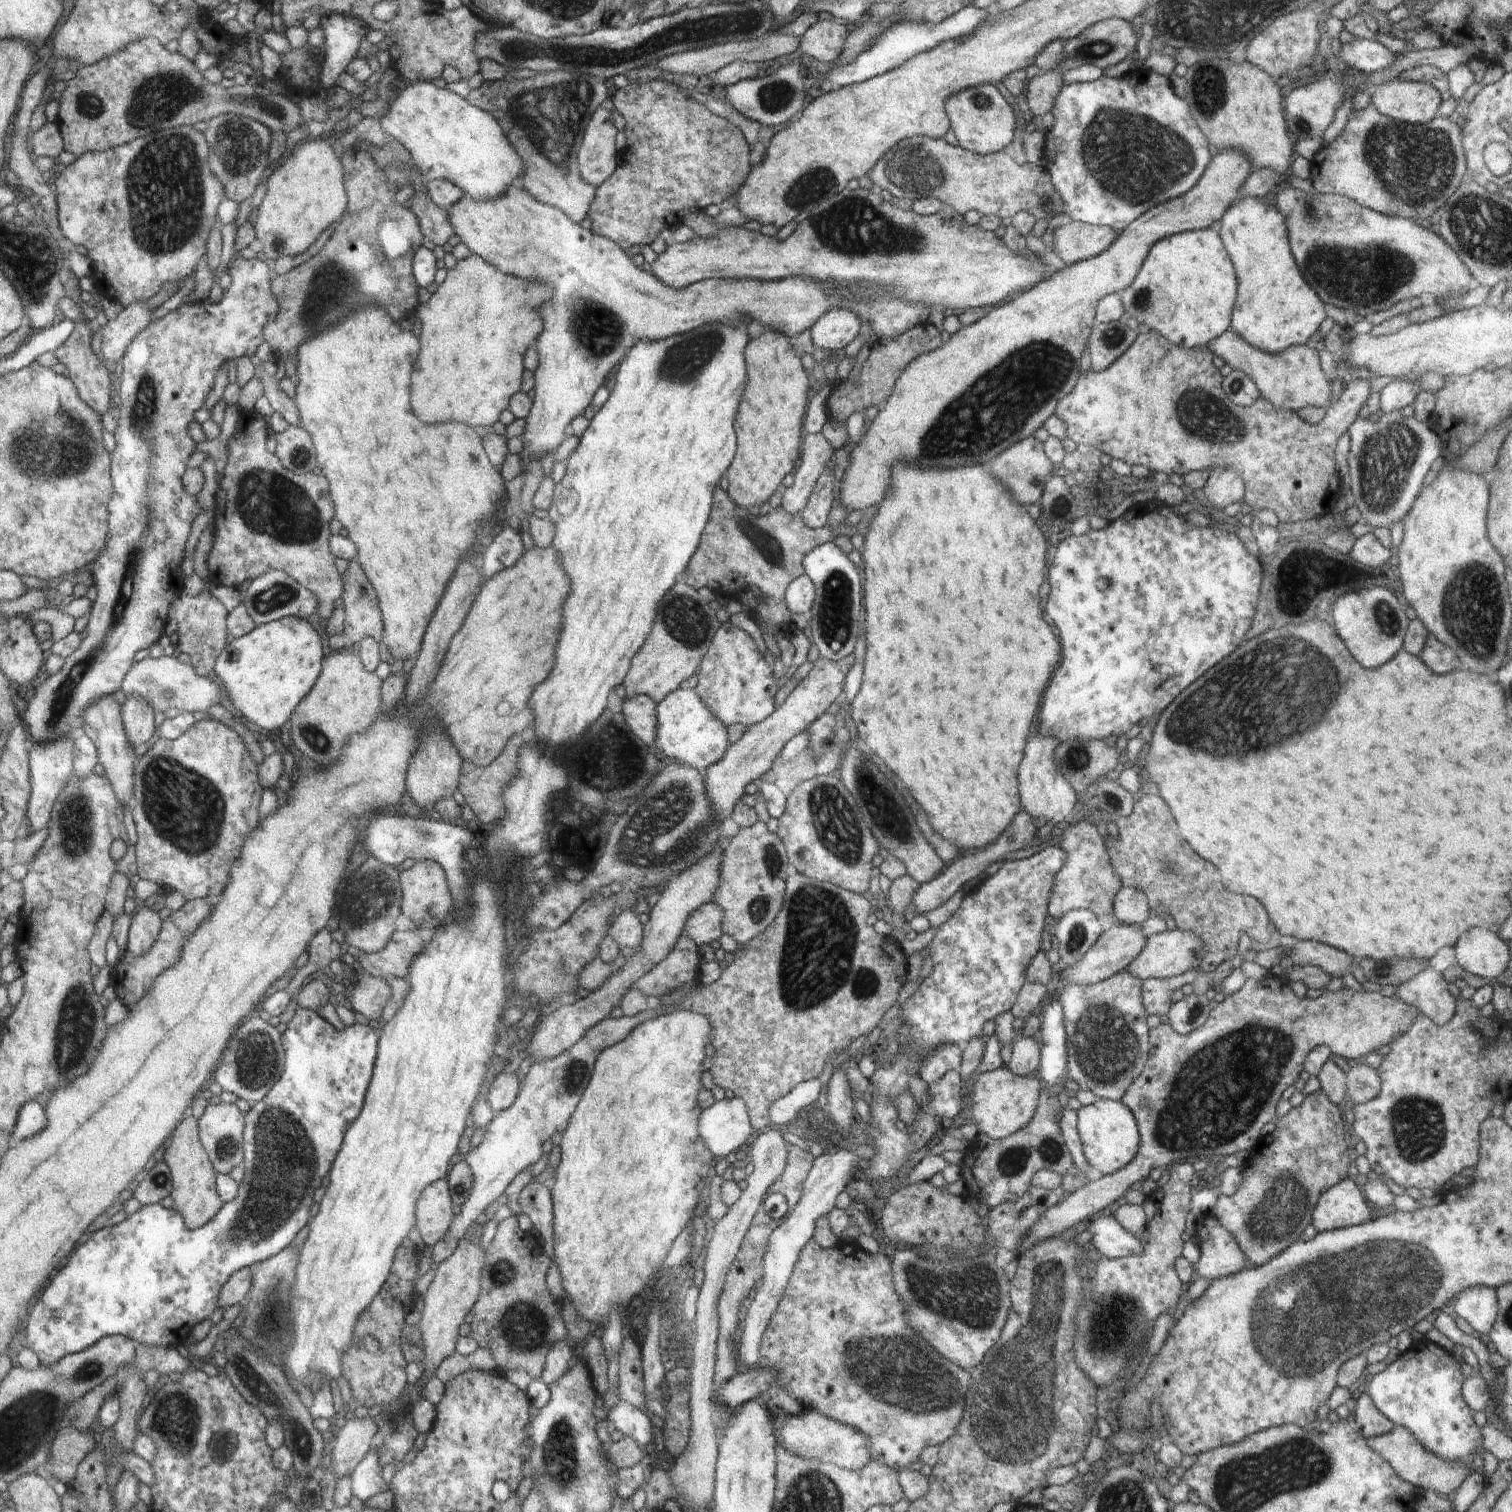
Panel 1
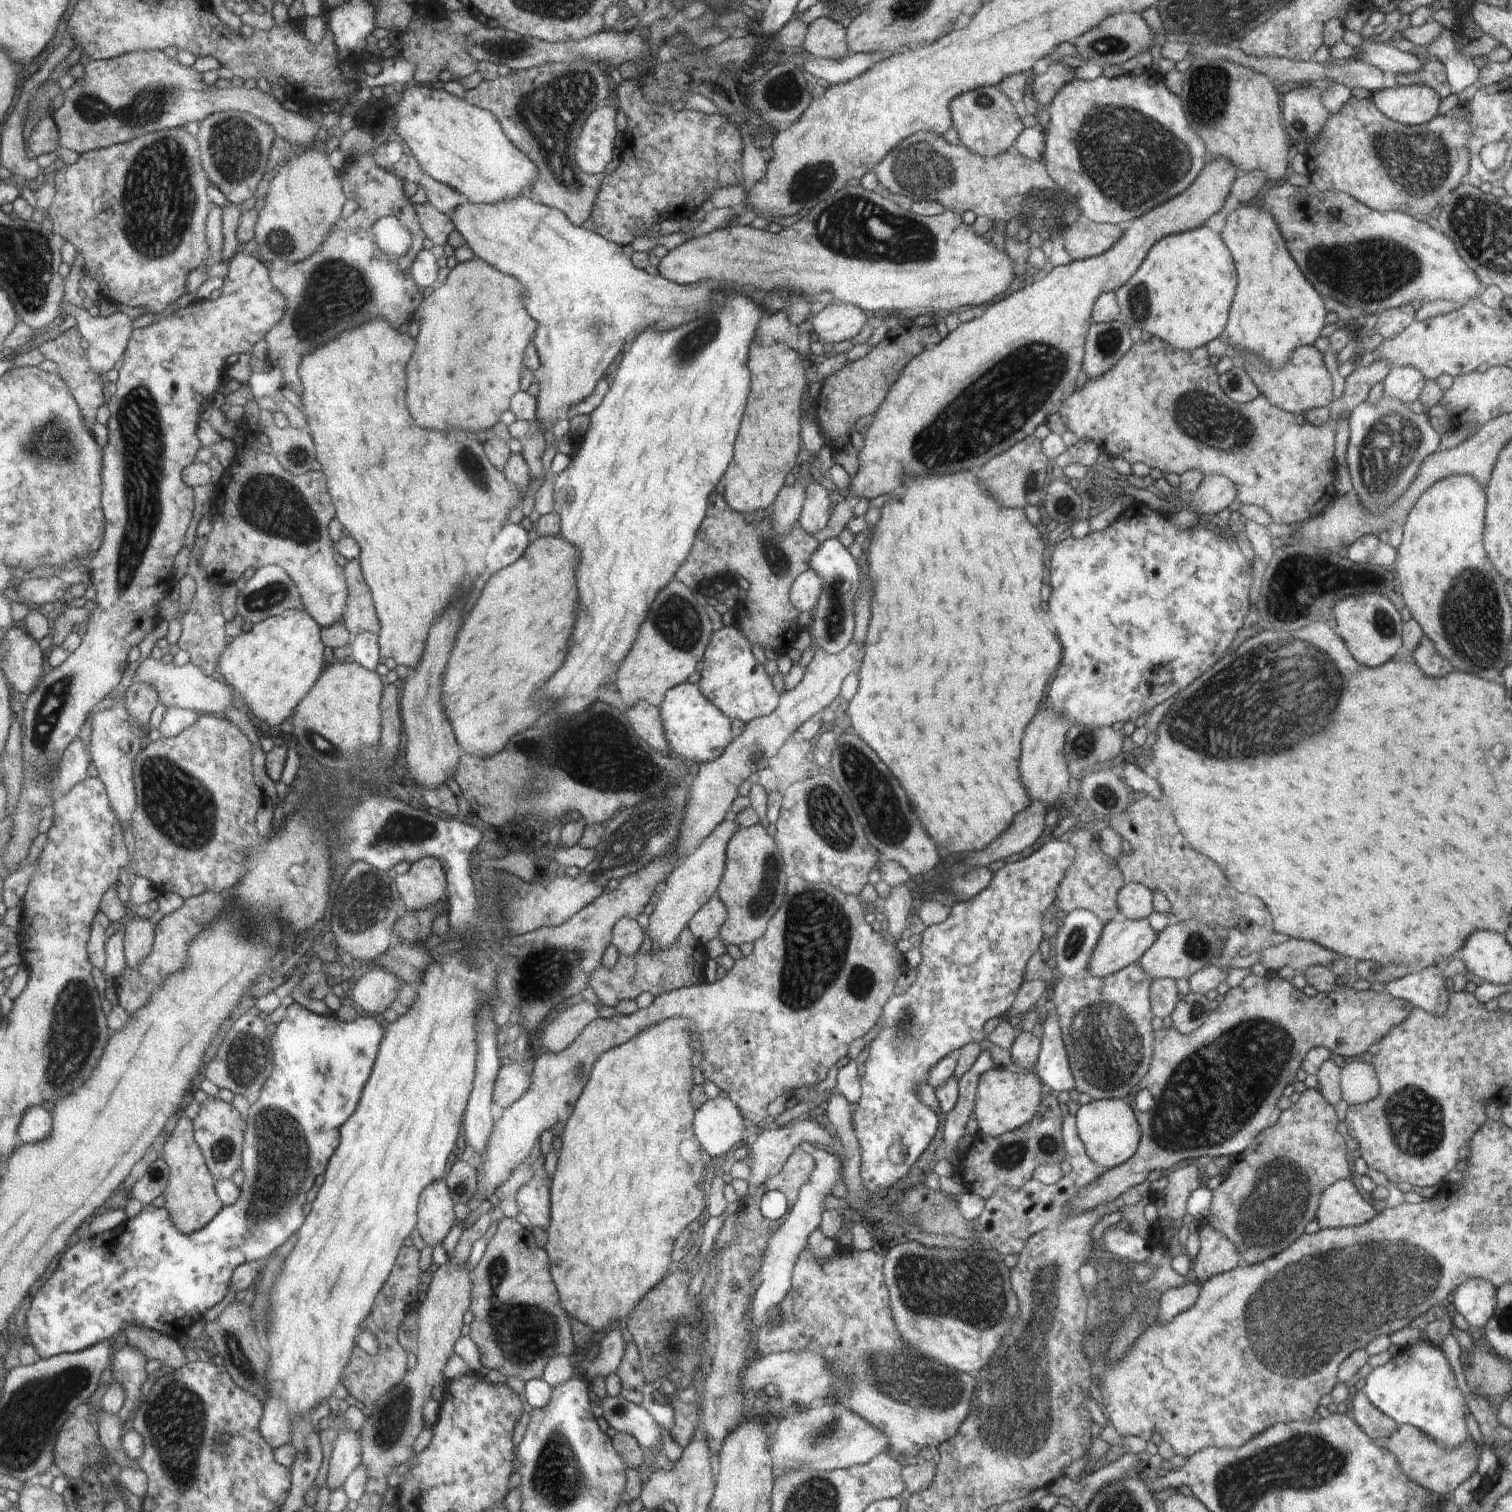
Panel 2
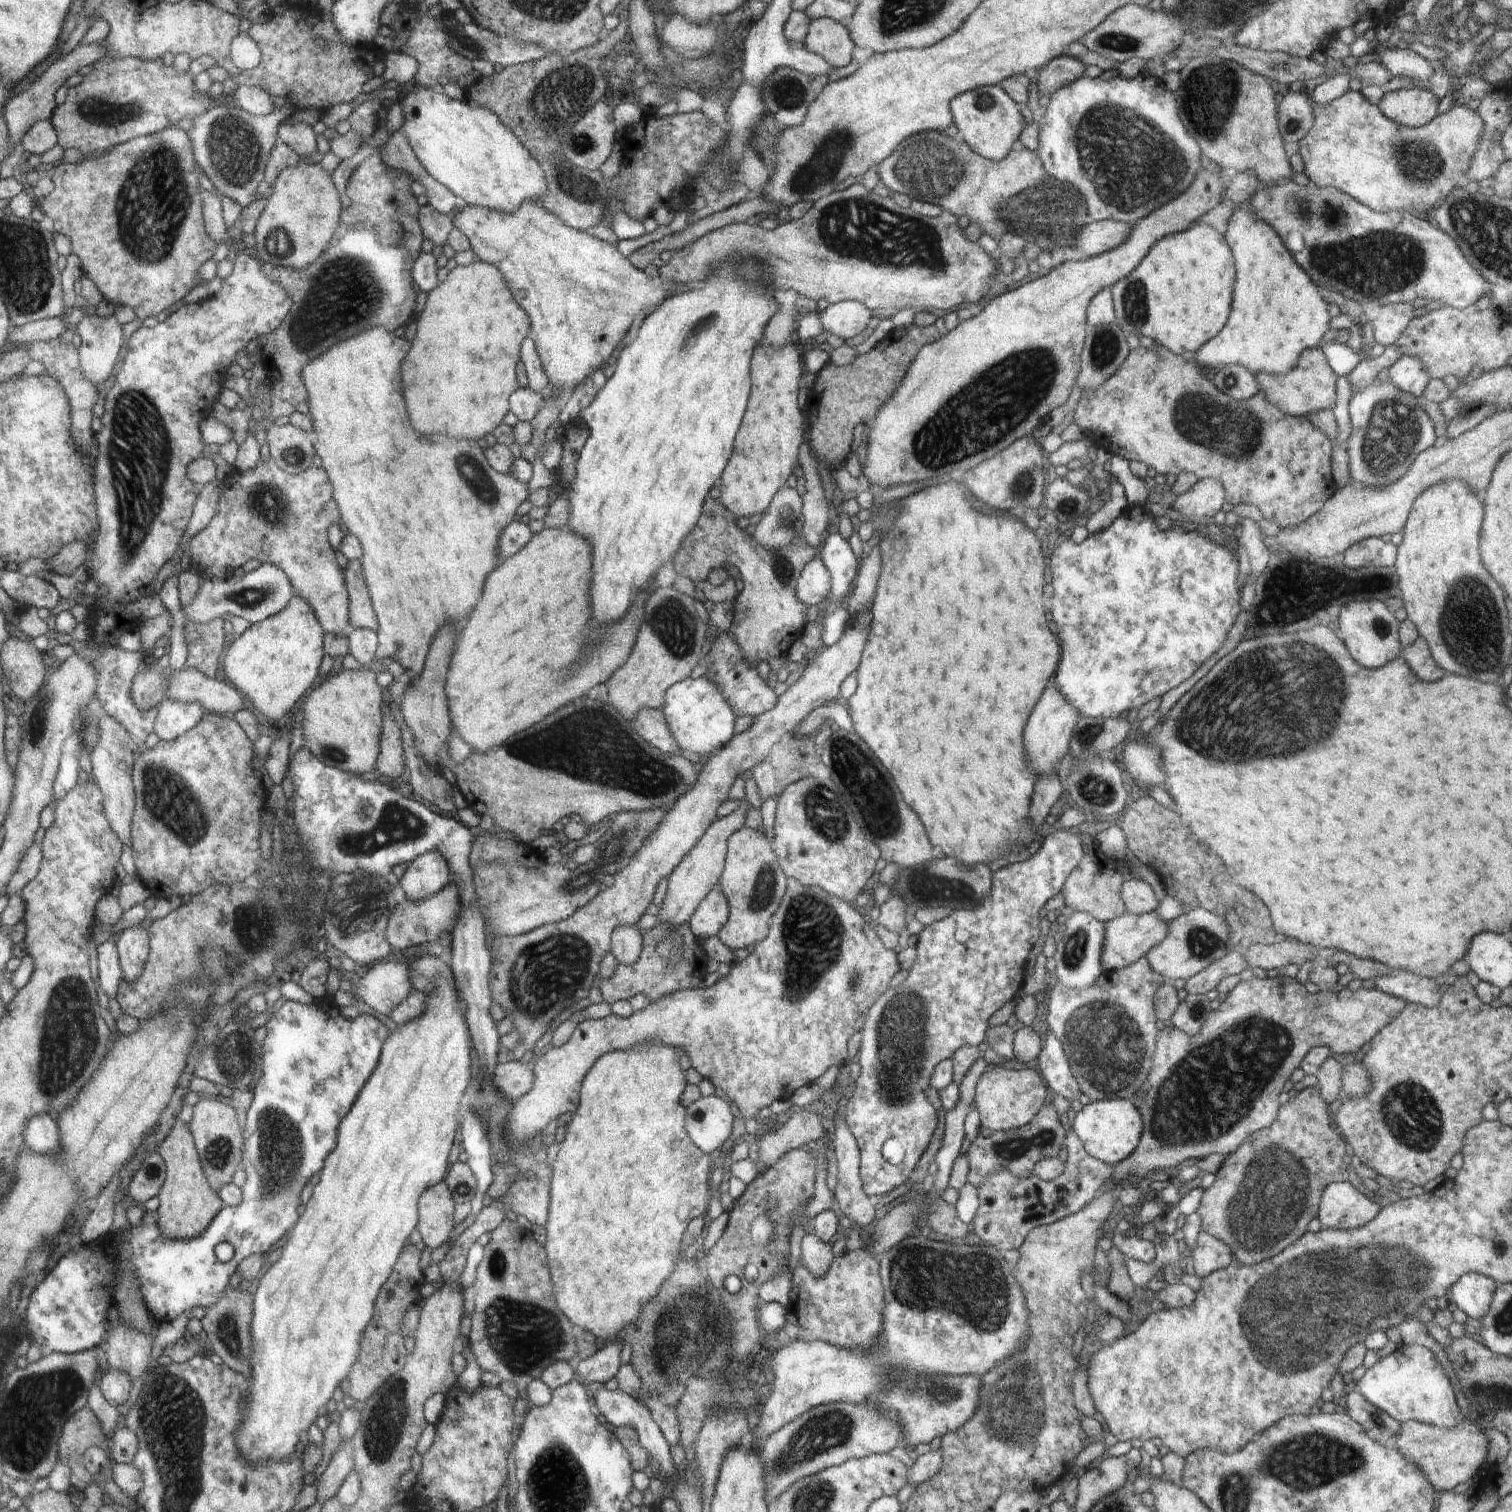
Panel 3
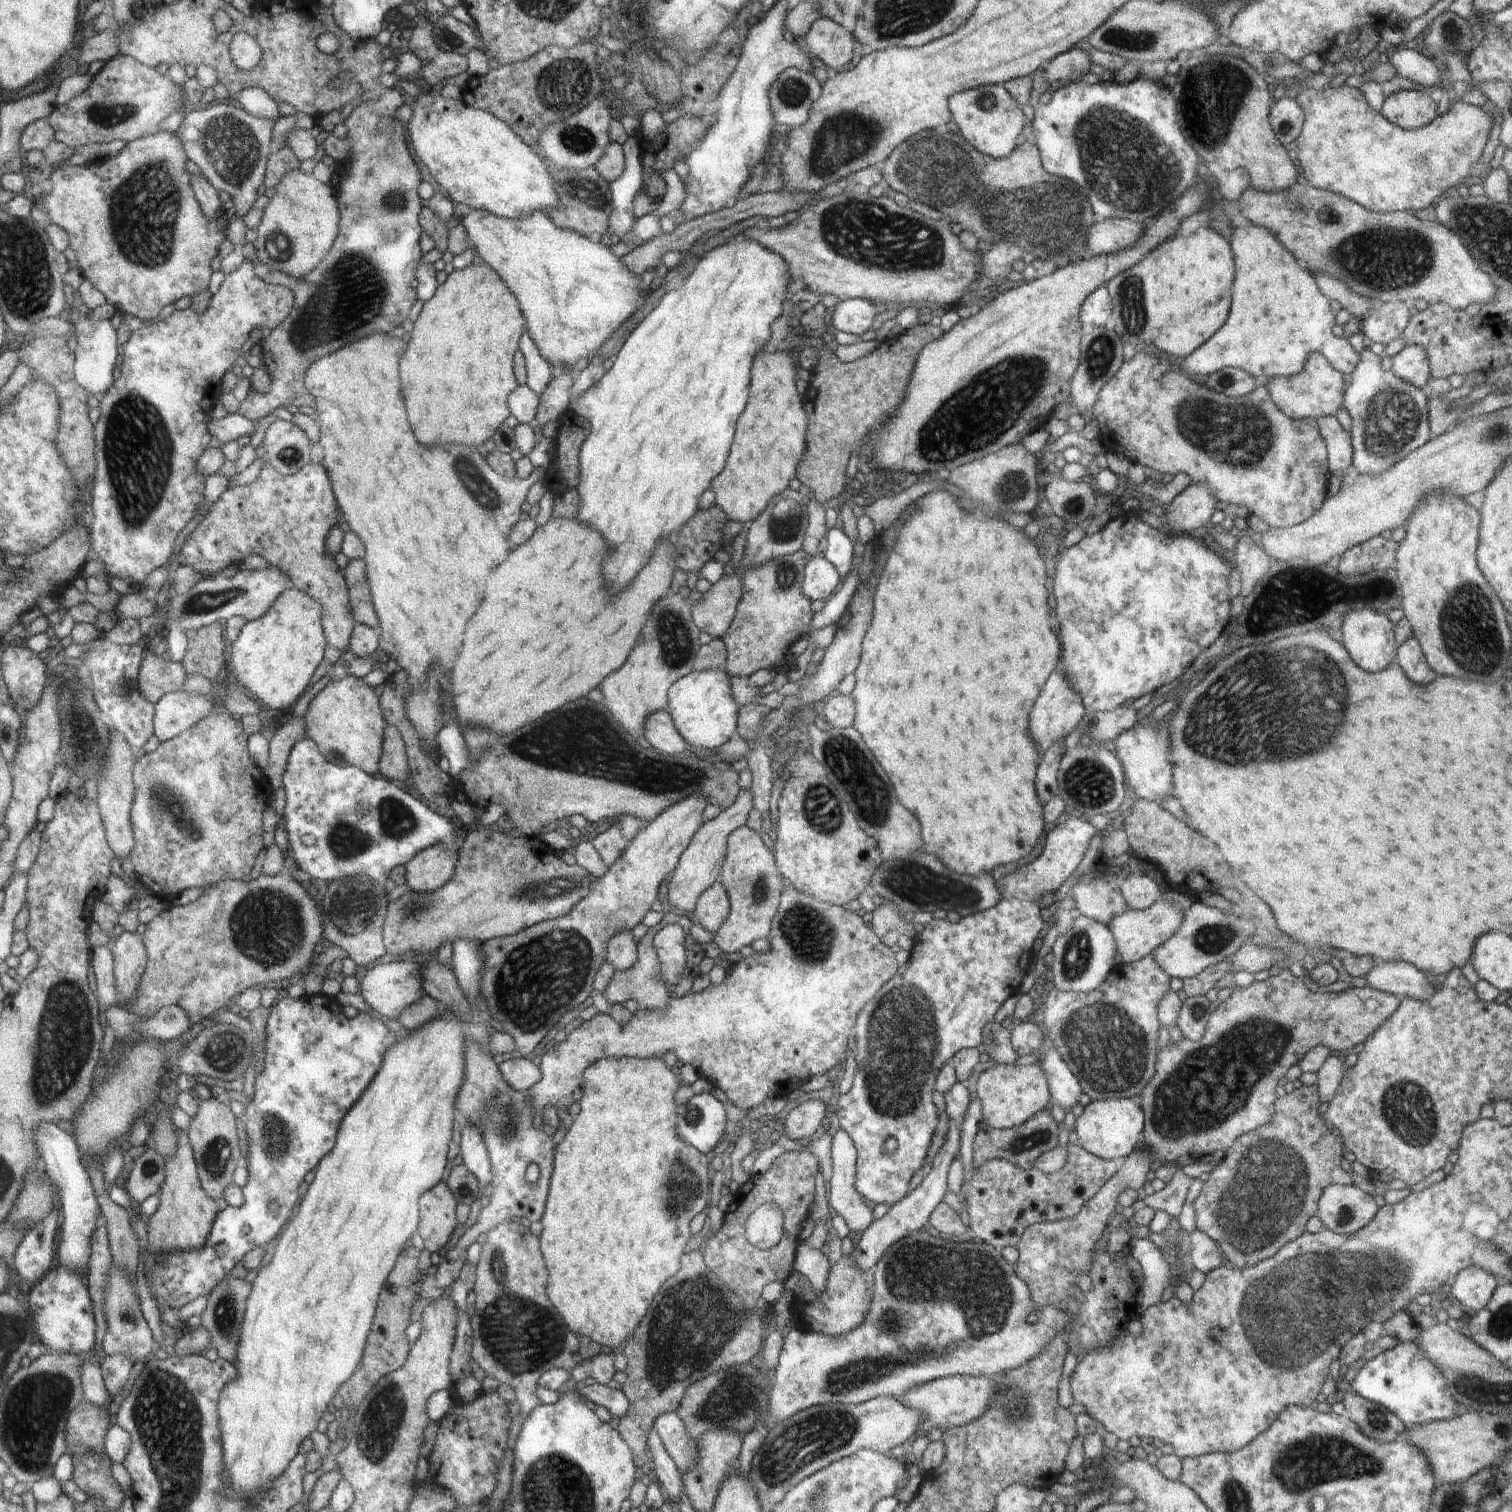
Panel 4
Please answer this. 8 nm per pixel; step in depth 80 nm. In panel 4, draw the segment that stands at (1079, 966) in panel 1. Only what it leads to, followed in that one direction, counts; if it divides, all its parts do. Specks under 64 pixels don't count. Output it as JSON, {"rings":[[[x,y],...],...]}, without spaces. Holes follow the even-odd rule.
{"rings":[[[1162,897],[1146,910],[1127,909],[1117,915],[1109,925],[1110,932],[1116,940],[1116,950],[1119,951],[1119,954],[1114,956],[1114,965],[1131,964],[1153,954],[1158,946],[1178,932],[1178,928],[1182,926],[1182,920],[1184,920],[1184,910]]]}

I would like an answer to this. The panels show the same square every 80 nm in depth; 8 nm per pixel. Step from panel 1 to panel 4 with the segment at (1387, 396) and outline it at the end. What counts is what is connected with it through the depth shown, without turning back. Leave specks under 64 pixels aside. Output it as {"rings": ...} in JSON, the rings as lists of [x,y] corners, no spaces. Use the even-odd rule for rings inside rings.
{"rings":[[[1405,344],[1392,358],[1391,370],[1404,382],[1410,382],[1420,389],[1424,389],[1431,378],[1426,350],[1418,344]]]}

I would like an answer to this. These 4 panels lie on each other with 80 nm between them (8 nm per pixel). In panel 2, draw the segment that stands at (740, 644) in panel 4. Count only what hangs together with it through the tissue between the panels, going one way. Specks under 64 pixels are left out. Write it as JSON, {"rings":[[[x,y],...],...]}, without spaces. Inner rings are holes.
{"rings":[[[716,493],[714,498],[710,499],[710,514],[706,514],[706,522],[702,521],[702,534],[698,534],[698,542],[694,542],[694,554],[689,554],[681,568],[677,570],[678,581],[682,581],[691,589],[712,588],[715,582],[728,582],[728,586],[734,585],[736,578],[744,578],[750,584],[748,594],[741,603],[735,606],[739,626],[742,634],[750,642],[759,644],[764,650],[771,649],[780,655],[786,655],[786,652],[794,646],[800,630],[805,628],[798,623],[798,614],[800,611],[792,604],[790,590],[797,578],[804,573],[810,566],[812,556],[820,548],[826,539],[836,539],[837,536],[848,526],[848,522],[854,518],[853,508],[855,501],[846,498],[845,501],[835,503],[831,516],[827,520],[827,525],[818,532],[808,534],[801,524],[796,521],[794,526],[787,533],[777,533],[773,529],[773,520],[768,517],[760,522],[747,522],[744,515],[735,511],[733,507],[726,502],[723,494]]]}

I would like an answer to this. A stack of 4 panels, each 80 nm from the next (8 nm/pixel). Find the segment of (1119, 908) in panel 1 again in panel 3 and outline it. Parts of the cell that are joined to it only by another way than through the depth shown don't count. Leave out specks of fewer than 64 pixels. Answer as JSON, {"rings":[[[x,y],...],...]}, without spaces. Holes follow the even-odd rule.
{"rings":[[[1130,879],[1121,884],[1121,899],[1126,912],[1131,915],[1151,913],[1158,908],[1154,890],[1140,879]]]}

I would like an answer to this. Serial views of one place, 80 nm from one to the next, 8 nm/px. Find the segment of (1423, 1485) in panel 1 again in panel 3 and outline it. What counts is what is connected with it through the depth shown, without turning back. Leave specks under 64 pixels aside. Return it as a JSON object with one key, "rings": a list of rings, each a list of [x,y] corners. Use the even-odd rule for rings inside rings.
{"rings":[[[1464,1420],[1460,1426],[1453,1429],[1440,1429],[1437,1426],[1419,1423],[1418,1421],[1408,1421],[1401,1424],[1393,1445],[1404,1455],[1406,1461],[1411,1461],[1419,1468],[1419,1472],[1433,1486],[1437,1494],[1442,1491],[1454,1491],[1459,1484],[1474,1478],[1482,1468],[1488,1454],[1488,1441],[1479,1429],[1476,1420],[1474,1424]]]}

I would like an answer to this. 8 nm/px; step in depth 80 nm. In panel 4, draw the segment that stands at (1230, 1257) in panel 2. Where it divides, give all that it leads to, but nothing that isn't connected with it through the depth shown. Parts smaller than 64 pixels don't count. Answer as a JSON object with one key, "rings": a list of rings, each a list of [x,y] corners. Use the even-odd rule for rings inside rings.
{"rings":[[[1194,1230],[1194,1232],[1187,1235],[1190,1243],[1189,1253],[1192,1259],[1192,1269],[1199,1270],[1206,1275],[1212,1270],[1219,1268],[1223,1259],[1220,1246],[1198,1230]]]}

